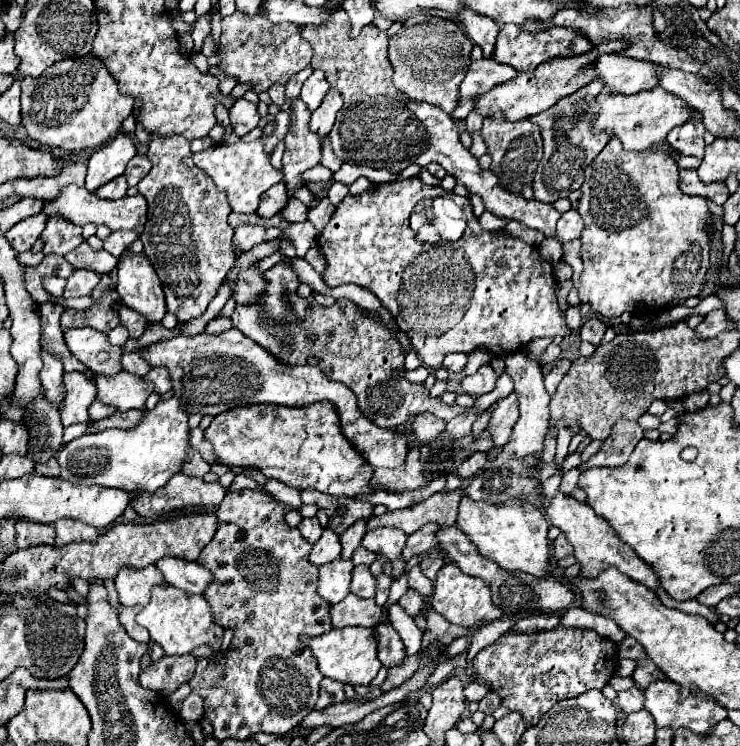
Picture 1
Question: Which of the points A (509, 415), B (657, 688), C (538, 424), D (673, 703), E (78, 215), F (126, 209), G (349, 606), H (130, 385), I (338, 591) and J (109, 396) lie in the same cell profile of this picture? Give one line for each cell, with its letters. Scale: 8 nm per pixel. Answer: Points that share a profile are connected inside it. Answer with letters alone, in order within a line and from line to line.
A
B D
C
E F
G
H J
I

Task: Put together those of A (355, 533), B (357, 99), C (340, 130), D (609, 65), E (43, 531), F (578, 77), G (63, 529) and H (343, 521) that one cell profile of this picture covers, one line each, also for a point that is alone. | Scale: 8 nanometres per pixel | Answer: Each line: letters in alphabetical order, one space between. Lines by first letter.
A
B C
D
E
F
G
H

